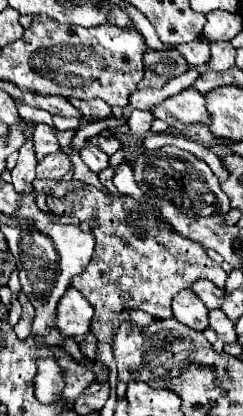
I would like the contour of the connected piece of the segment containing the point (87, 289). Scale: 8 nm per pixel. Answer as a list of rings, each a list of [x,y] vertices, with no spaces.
[[[89,185],[89,189],[81,189],[77,193],[69,193],[67,197],[47,197],[47,205],[53,213],[67,213],[77,217],[79,221],[87,221],[91,225],[91,233],[95,237],[95,253],[93,259],[89,261],[89,265],[83,269],[83,273],[75,275],[71,285],[75,289],[79,289],[83,293],[83,297],[93,305],[95,315],[91,321],[91,333],[97,339],[97,345],[103,345],[103,341],[111,339],[111,335],[117,333],[119,329],[119,313],[121,309],[141,309],[149,315],[153,315],[155,319],[169,319],[171,317],[171,299],[175,297],[175,293],[179,293],[181,289],[187,289],[193,281],[199,279],[207,279],[211,283],[215,283],[219,289],[225,289],[225,281],[227,281],[227,273],[207,257],[205,249],[201,245],[197,245],[195,241],[189,241],[185,237],[181,237],[179,233],[173,235],[173,239],[169,239],[169,243],[165,243],[159,235],[157,229],[157,221],[155,221],[155,207],[149,201],[149,197],[145,197],[145,205],[137,203],[131,197],[107,197],[103,191],[95,189]]]

